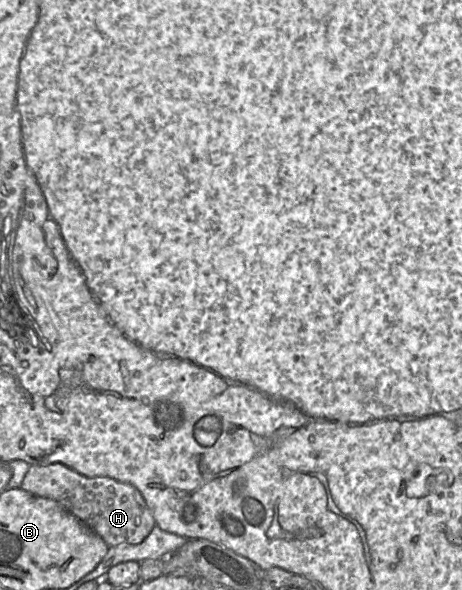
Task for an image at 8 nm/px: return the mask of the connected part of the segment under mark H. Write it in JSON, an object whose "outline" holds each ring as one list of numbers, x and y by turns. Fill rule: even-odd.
{"outline":[[61,463,31,465,20,487,34,496,58,502,97,533,108,546,139,544,155,526,153,514,136,487,109,477,89,478]]}

